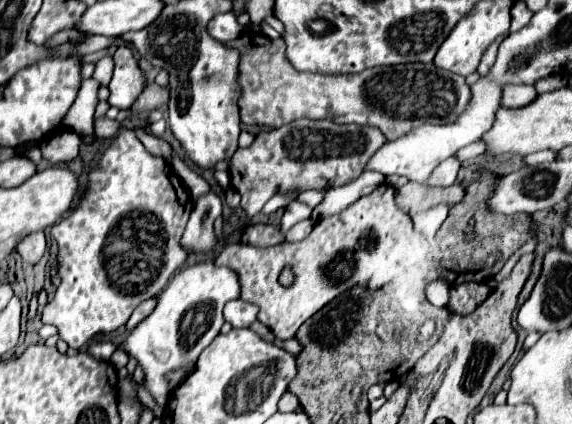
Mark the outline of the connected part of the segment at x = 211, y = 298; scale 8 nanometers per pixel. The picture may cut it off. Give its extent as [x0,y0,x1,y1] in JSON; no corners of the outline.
[126,262,240,408]

